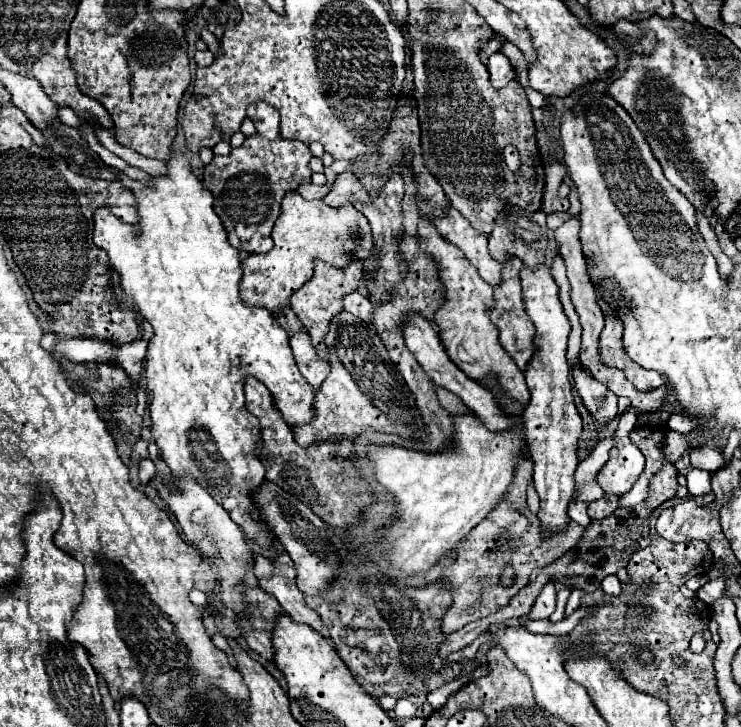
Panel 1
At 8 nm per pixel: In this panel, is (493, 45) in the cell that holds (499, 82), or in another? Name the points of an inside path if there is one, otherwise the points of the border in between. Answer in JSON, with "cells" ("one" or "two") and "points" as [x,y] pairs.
{"cells":"two","points":[[487,65],[487,63],[489,62],[489,57],[492,54],[501,52]]}

